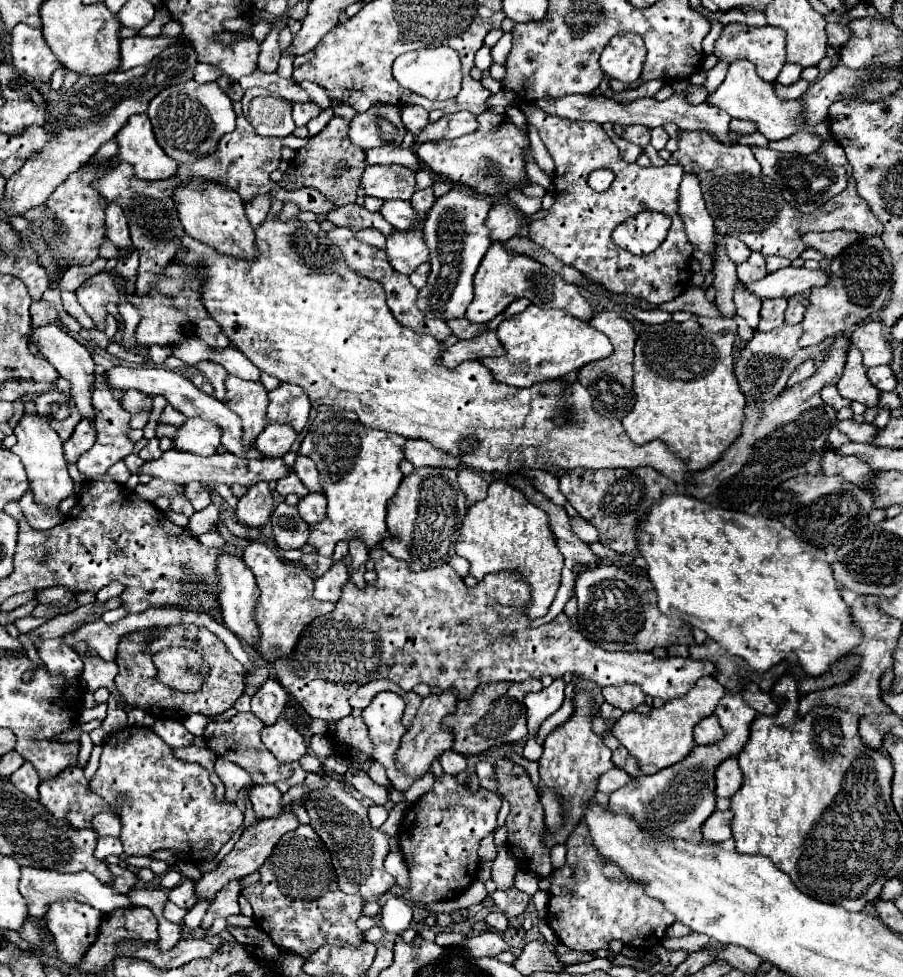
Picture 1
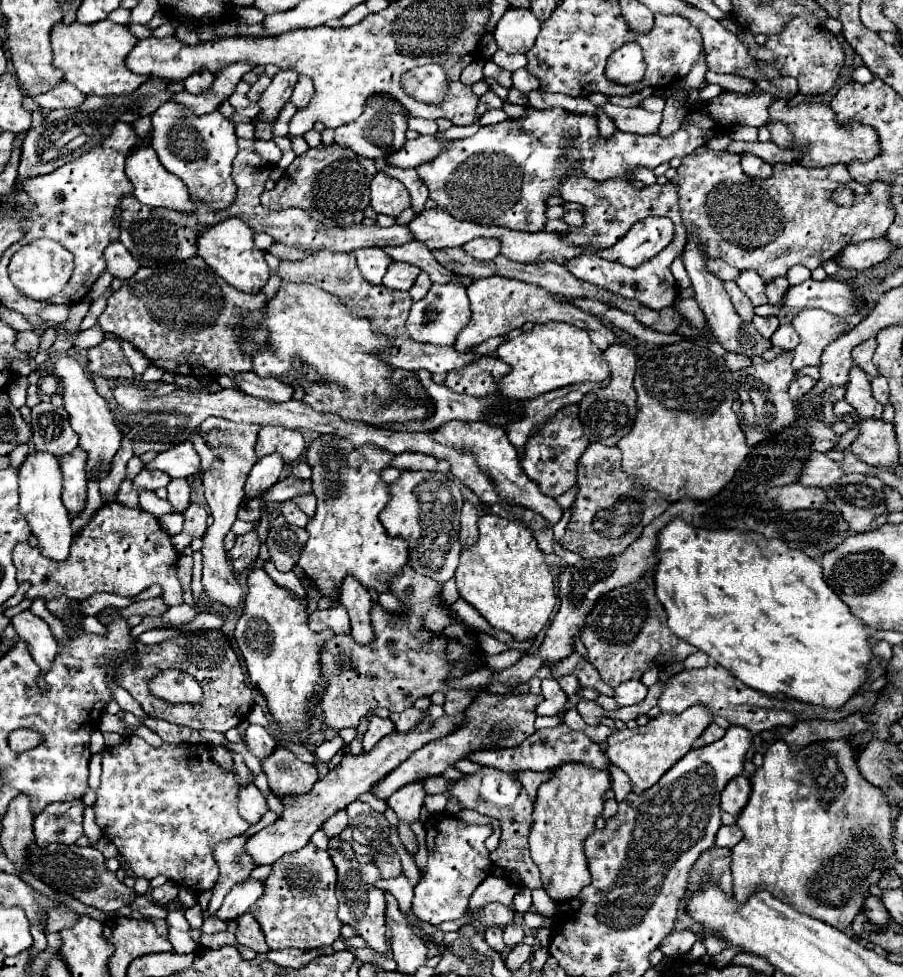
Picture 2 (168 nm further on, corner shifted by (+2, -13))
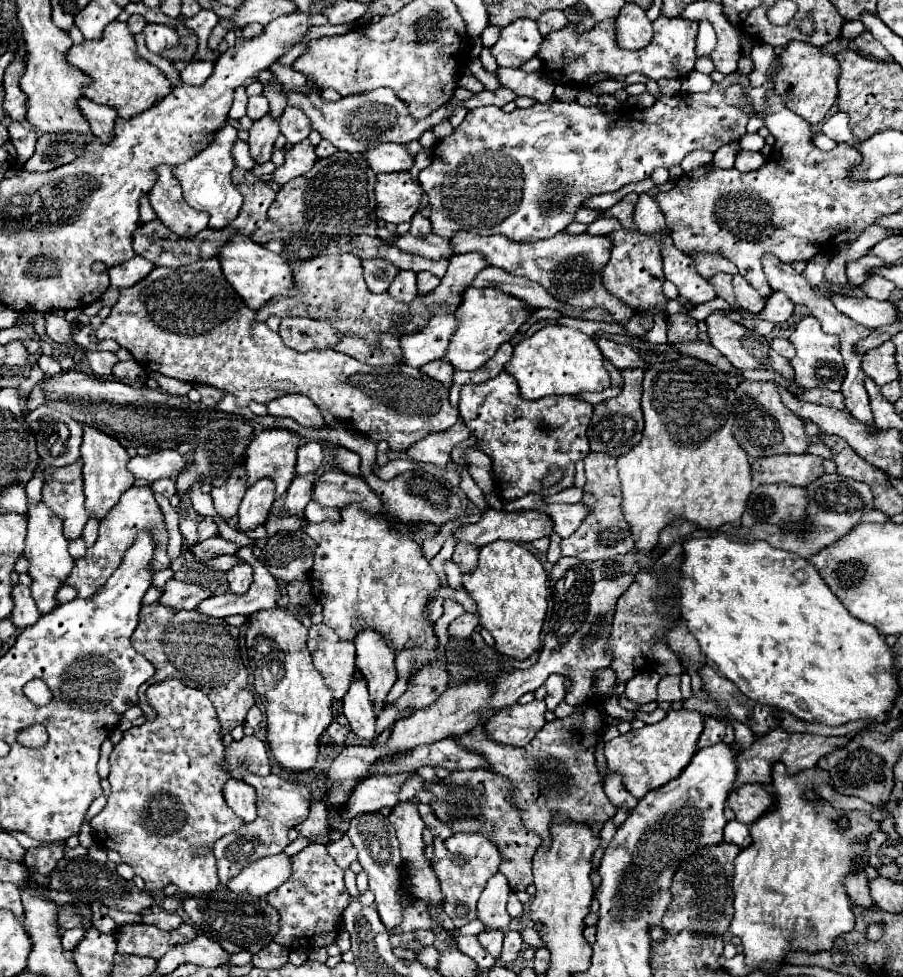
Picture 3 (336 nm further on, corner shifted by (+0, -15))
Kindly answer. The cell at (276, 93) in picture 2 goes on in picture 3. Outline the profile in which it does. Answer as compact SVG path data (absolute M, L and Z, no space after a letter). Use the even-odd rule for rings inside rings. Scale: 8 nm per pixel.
M270 113L258 121L254 121L254 125L250 127L250 153L256 159L256 163L264 163L270 161L270 153L274 149L274 141L280 135L280 127L278 121L270 117Z

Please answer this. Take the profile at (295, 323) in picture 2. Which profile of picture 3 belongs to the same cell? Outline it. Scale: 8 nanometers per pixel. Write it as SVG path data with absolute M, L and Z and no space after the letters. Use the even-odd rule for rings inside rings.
M284 317L278 333L284 343L296 351L330 349L342 339L342 335L328 321L308 317Z

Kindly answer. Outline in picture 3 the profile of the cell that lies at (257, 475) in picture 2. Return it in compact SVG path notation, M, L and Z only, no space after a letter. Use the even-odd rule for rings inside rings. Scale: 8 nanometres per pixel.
M270 477L260 479L258 483L254 483L238 509L238 529L240 531L248 531L258 527L260 523L264 523L270 515L272 503L274 503L274 495L276 495L276 485Z

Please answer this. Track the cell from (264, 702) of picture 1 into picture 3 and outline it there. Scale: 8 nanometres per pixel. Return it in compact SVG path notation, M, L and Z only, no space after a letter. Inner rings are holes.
M244 735L240 741L234 741L232 747L226 751L226 763L232 771L232 777L242 779L242 773L256 773L256 775L270 775L270 755L256 735Z

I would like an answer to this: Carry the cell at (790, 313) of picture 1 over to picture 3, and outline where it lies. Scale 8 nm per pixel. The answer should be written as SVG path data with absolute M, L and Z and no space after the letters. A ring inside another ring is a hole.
M772 339L772 349L778 351L782 357L786 359L792 359L794 357L794 345L788 341L788 339Z

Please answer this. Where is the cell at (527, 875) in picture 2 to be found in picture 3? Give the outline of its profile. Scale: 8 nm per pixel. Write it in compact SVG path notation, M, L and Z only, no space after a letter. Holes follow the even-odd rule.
M488 769L452 771L446 779L432 783L428 791L434 797L430 803L434 815L450 823L454 833L482 831L498 847L502 859L500 873L506 875L512 891L524 891L532 885L532 855L542 839L536 831L524 827L520 811L512 803L512 785L506 777L500 777Z

